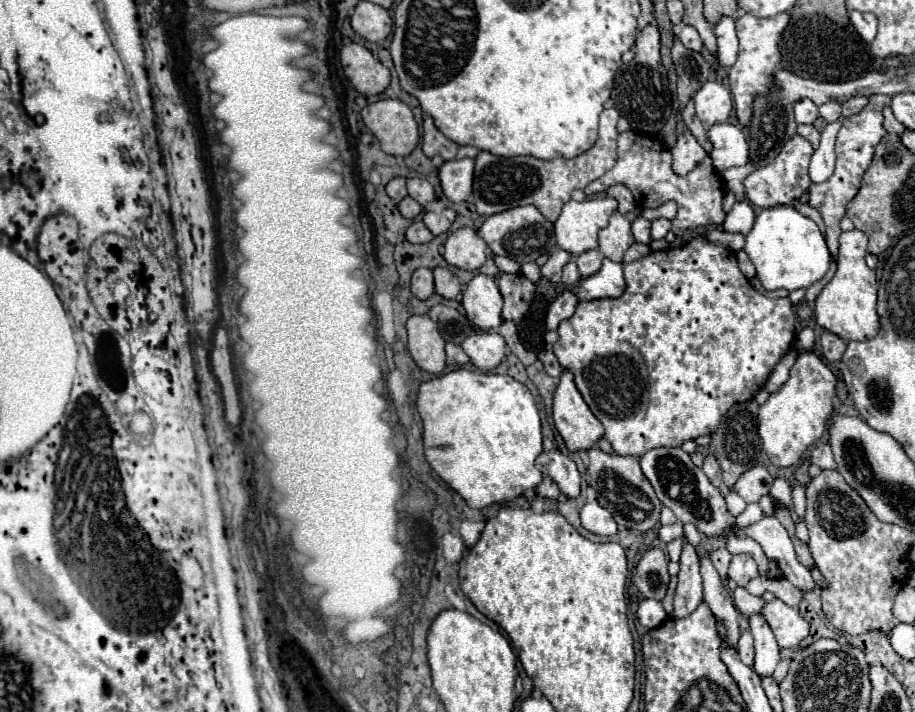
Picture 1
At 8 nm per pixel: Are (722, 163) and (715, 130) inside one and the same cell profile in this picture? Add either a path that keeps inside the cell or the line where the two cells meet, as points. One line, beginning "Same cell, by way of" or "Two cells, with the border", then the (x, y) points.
Same cell, by way of (727, 154), (731, 141)

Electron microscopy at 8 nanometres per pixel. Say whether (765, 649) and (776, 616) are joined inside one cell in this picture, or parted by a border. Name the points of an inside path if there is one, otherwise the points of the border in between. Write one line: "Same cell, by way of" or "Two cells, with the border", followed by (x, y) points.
Two cells, with the border (761, 613), (772, 628), (781, 649)

